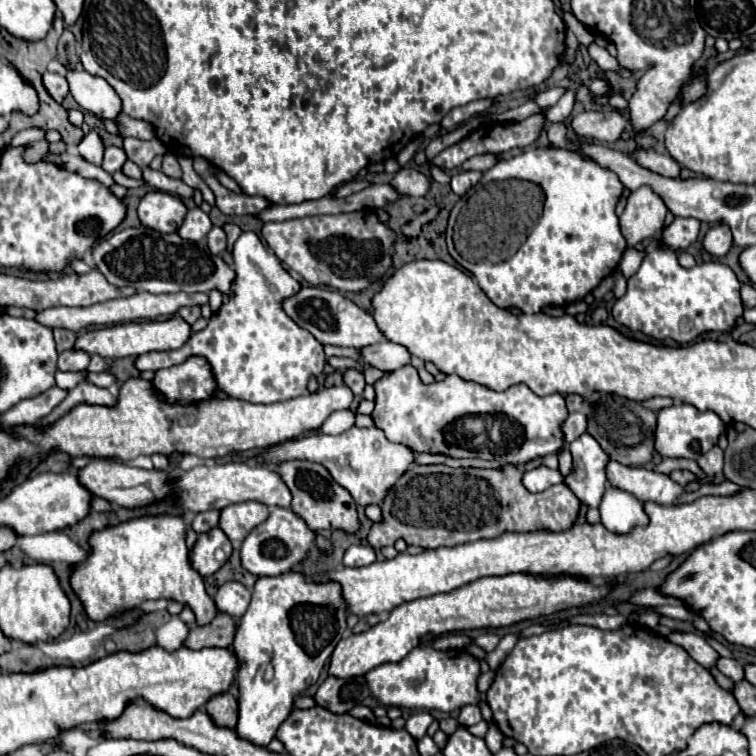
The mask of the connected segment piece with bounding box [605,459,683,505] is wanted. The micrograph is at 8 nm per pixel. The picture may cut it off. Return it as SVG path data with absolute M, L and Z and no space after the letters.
M609 459L605 473L607 473L609 485L629 491L641 501L671 505L675 497L683 493L683 487L679 487L679 483L675 483L667 475L661 475L643 467L627 467L613 459Z

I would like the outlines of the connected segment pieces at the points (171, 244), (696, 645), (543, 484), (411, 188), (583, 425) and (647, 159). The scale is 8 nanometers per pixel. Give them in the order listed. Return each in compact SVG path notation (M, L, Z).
M127 227L123 231L113 231L111 235L107 235L101 243L97 243L91 249L91 257L97 263L97 269L105 275L105 279L115 285L115 287L135 287L137 291L149 291L149 293L177 293L177 291L185 291L185 293L209 293L213 289L221 291L223 295L233 295L233 281L235 281L235 271L219 257L219 255L211 255L209 247L205 241L187 241L181 239L177 233L157 233L153 229L147 227Z
M671 633L667 639L671 643L677 643L681 647L685 647L685 651L705 669L715 667L717 661L719 661L719 653L703 637L699 637L695 633Z
M539 465L531 471L525 471L523 473L523 485L527 491L531 493L539 493L539 491L545 491L547 487L551 485L557 485L563 481L563 475L559 471L553 471L545 465Z
M403 167L395 173L395 177L389 181L389 185L401 193L401 195L413 195L413 197L421 197L429 191L429 181L427 177L411 167Z
M569 413L567 421L563 423L563 433L565 433L565 441L571 443L577 437L581 437L587 431L587 417L583 413Z
M635 151L635 159L637 163L641 163L643 167L647 167L653 173L659 173L663 177L671 177L677 179L681 175L681 165L675 163L675 159L671 159L665 153L657 153L657 151L647 151L647 155L639 155L639 151Z

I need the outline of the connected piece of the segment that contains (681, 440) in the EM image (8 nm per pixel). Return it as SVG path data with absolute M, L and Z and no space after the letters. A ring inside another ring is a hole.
M689 403L671 405L657 413L657 431L655 431L655 447L657 453L663 457L685 457L685 459L699 459L707 453L713 445L717 445L721 433L725 431L725 423L713 411L699 411Z

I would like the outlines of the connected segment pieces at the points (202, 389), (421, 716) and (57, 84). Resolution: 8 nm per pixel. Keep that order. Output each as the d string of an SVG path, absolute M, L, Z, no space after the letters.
M191 357L185 363L169 369L159 369L153 383L159 393L167 395L169 401L177 403L209 399L217 389L211 367L207 367L207 361L199 357Z
M419 711L419 713L415 713L415 715L409 717L405 729L407 729L415 739L421 739L421 737L425 735L425 731L427 731L427 727L429 727L431 721L433 721L433 717L431 717L427 711Z
M45 71L45 73L43 73L43 85L45 85L45 89L49 91L49 95L51 95L57 103L63 103L63 99L65 99L67 93L69 93L67 79L65 79L63 75L57 75L57 73L51 73L51 71Z

